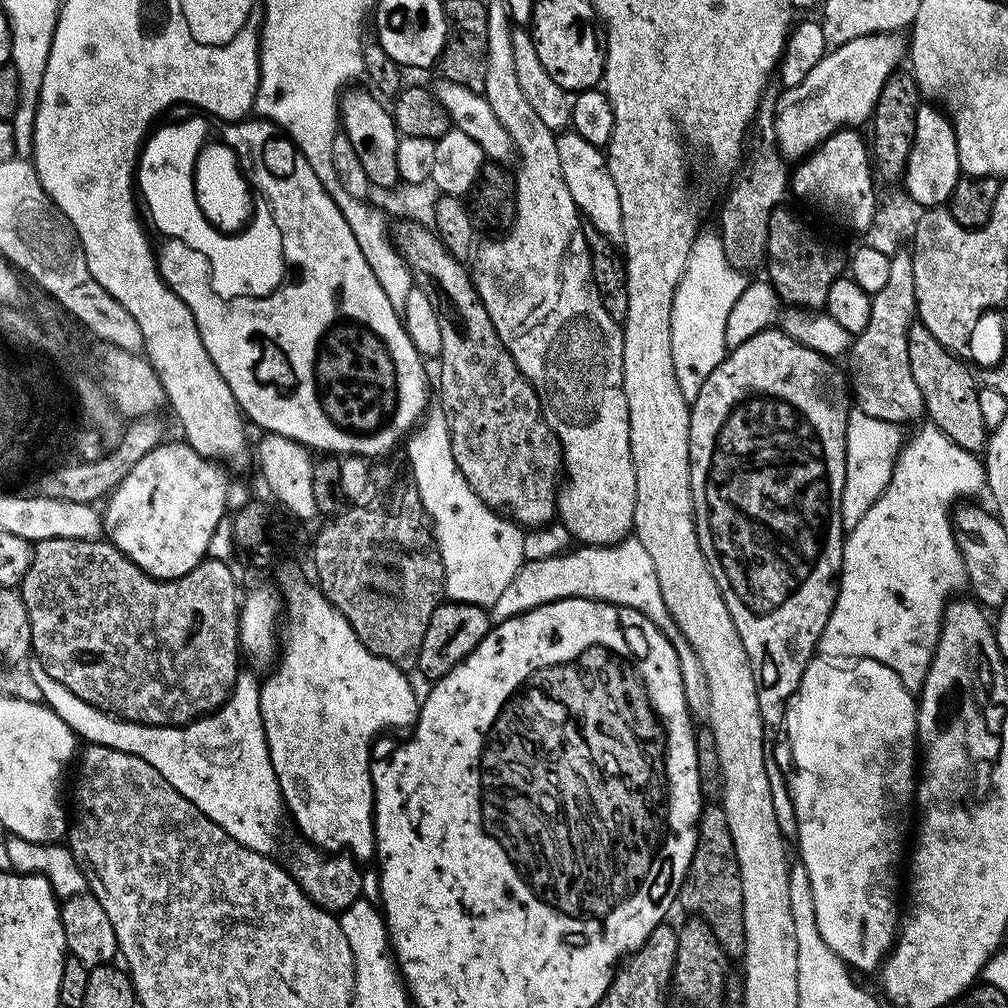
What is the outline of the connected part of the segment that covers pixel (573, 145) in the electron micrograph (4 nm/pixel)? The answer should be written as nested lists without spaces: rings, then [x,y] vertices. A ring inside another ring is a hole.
[[[564,130],[557,135],[558,162],[562,166],[562,178],[574,198],[577,210],[587,223],[600,233],[608,242],[620,242],[623,238],[622,211],[618,203],[618,189],[614,187],[614,178],[610,178],[607,155],[596,148],[582,134]]]

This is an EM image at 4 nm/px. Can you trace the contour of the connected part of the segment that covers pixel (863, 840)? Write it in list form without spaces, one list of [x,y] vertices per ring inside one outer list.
[[[813,658],[809,660],[808,665],[804,668],[802,678],[796,687],[796,693],[788,699],[788,703],[784,706],[784,719],[782,721],[782,729],[784,728],[784,736],[788,739],[788,756],[792,759],[792,764],[796,769],[792,772],[792,777],[787,777],[786,785],[788,787],[788,795],[792,799],[793,812],[796,815],[796,835],[795,843],[800,843],[800,860],[799,863],[806,870],[810,890],[812,891],[812,902],[814,904],[814,918],[816,919],[816,929],[822,938],[822,942],[826,942],[826,946],[838,956],[842,963],[848,965],[849,969],[860,972],[875,973],[877,969],[883,965],[887,955],[894,947],[894,941],[898,935],[898,912],[896,916],[896,875],[902,872],[902,864],[900,868],[900,855],[905,855],[906,844],[904,848],[904,823],[908,820],[908,807],[913,807],[914,793],[918,788],[918,741],[916,738],[916,710],[918,700],[913,693],[909,692],[906,685],[902,682],[902,678],[898,678],[898,674],[894,674],[894,670],[890,670],[890,666],[886,666],[882,662],[874,662],[873,660],[857,660],[855,658],[841,658],[838,660],[830,660],[827,658]]]

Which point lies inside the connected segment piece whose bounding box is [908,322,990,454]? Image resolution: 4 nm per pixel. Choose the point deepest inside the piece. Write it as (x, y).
(950, 394)

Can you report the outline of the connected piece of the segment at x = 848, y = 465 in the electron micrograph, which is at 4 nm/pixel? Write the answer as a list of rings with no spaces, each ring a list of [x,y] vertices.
[[[873,420],[868,427],[872,428],[850,426],[844,435],[845,478],[840,499],[840,525],[845,533],[854,530],[854,526],[862,522],[862,514],[866,514],[866,510],[878,502],[890,482],[900,450],[906,443],[905,433],[900,433],[899,427],[887,424],[885,420]]]

